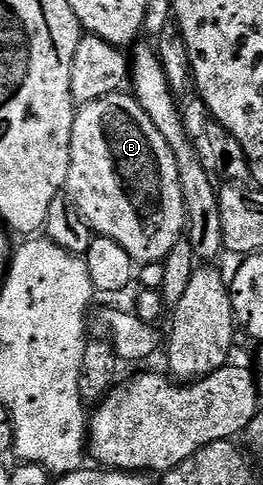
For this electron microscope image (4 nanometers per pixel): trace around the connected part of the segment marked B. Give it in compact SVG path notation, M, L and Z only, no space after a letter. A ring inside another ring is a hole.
M128 93L107 95L76 111L66 194L97 236L112 238L140 265L165 260L186 231L174 153Z

